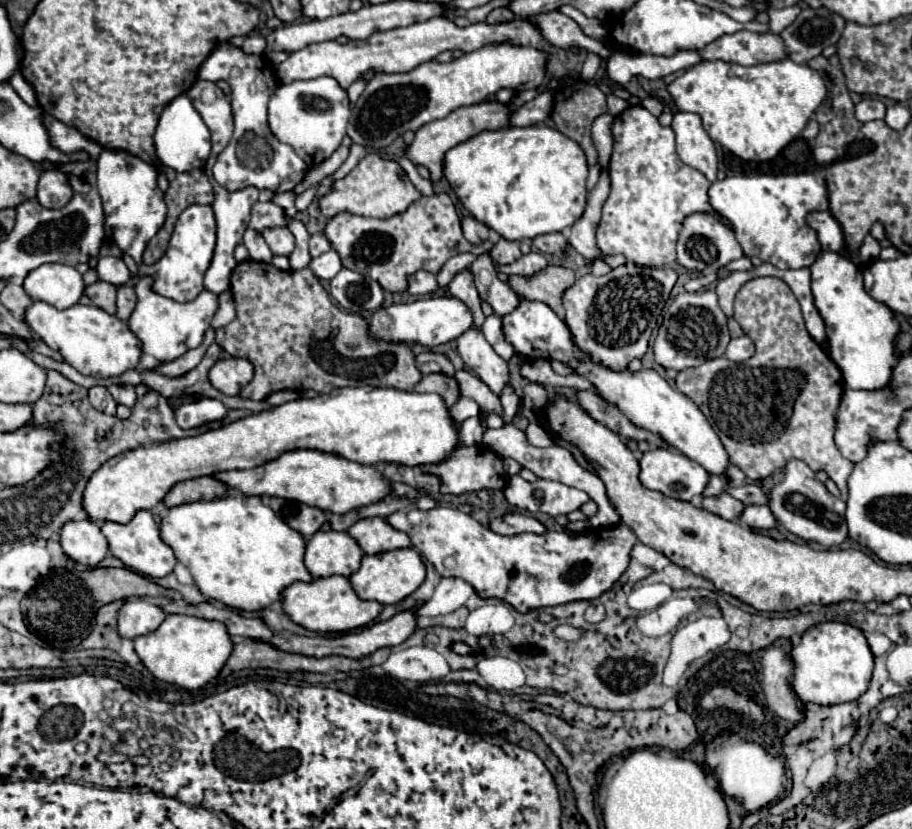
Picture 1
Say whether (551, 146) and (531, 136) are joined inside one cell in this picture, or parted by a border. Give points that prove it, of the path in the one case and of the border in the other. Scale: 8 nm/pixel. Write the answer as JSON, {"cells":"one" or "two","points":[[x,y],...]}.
{"cells":"one","points":[[543,134]]}

